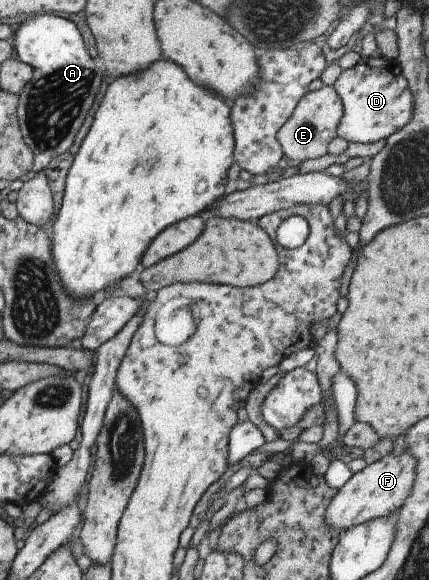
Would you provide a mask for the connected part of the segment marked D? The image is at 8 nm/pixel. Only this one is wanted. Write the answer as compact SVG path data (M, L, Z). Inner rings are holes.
M381 55L344 69L333 87L343 108L336 127L336 137L344 139L348 144L368 144L388 138L412 119L412 95L408 91L408 83L395 63Z

